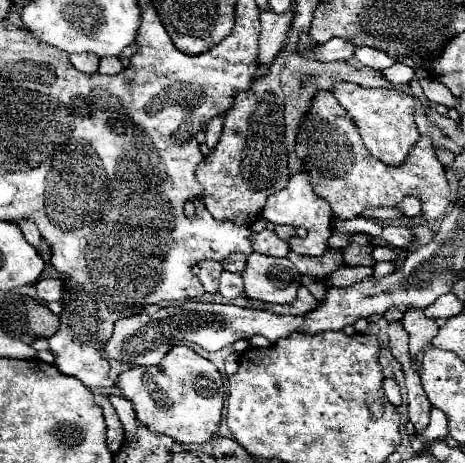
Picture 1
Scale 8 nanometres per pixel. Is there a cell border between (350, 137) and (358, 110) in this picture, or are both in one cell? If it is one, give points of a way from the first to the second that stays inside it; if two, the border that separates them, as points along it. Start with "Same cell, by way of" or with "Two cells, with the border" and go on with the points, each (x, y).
Two cells, with the border (335, 96), (340, 106), (346, 110), (347, 115), (354, 121), (354, 124), (360, 131), (364, 146), (366, 146), (368, 152), (373, 154)

